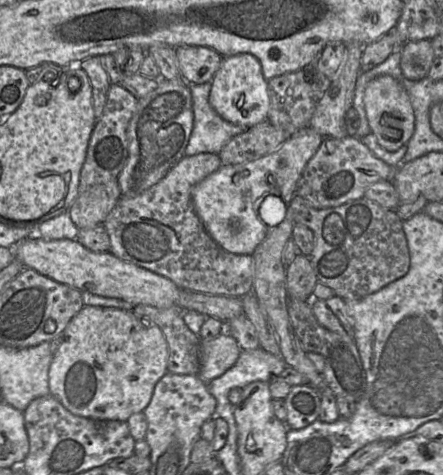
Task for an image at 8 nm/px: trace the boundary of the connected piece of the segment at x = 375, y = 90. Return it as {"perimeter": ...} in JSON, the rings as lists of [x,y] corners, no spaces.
{"perimeter":[[[381,75],[369,81],[364,91],[364,107],[371,132],[380,146],[396,151],[406,144],[414,132],[414,112],[404,86],[390,75]]]}

